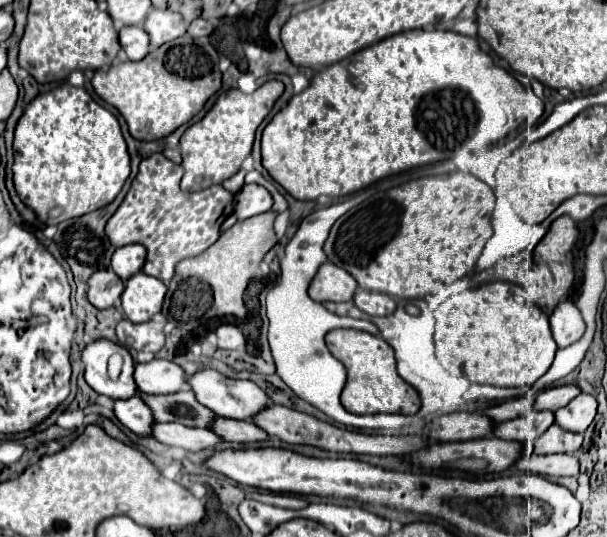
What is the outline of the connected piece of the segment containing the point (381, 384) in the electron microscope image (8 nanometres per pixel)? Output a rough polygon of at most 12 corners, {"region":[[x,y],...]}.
{"region":[[332,330],[326,346],[348,370],[342,406],[354,414],[416,414],[380,336]]}

